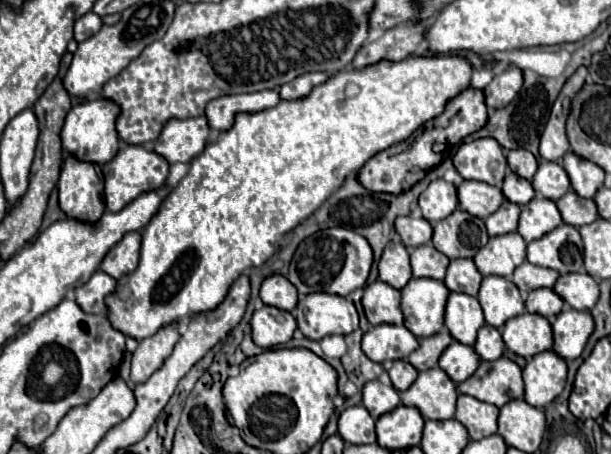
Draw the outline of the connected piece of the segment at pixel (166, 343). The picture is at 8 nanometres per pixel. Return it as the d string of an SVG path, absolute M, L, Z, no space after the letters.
M171 326L171 330L159 330L155 338L145 338L139 342L139 348L131 360L131 382L143 384L153 372L157 372L165 358L171 356L173 346L179 340L179 326Z

